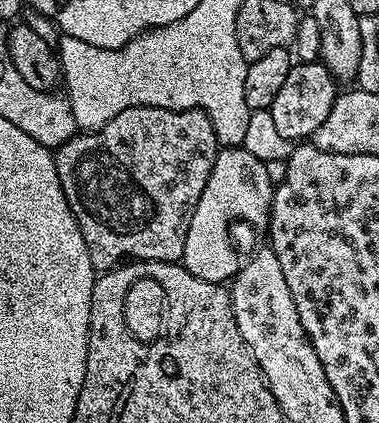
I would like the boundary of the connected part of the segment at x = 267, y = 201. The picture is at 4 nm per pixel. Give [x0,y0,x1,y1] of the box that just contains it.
[182,145,274,285]

